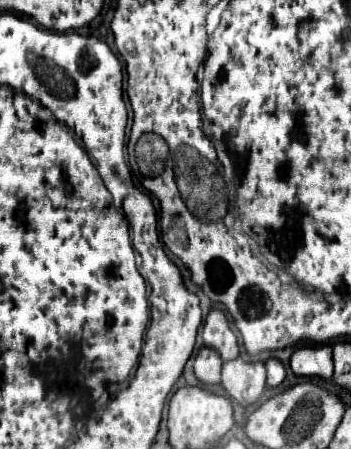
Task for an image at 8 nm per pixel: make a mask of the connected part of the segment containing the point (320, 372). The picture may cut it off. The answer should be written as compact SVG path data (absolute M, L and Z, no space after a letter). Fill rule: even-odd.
M328 345L322 347L304 347L296 349L290 367L296 377L308 377L308 379L320 379L328 383L332 379L334 367L332 367L332 349Z

